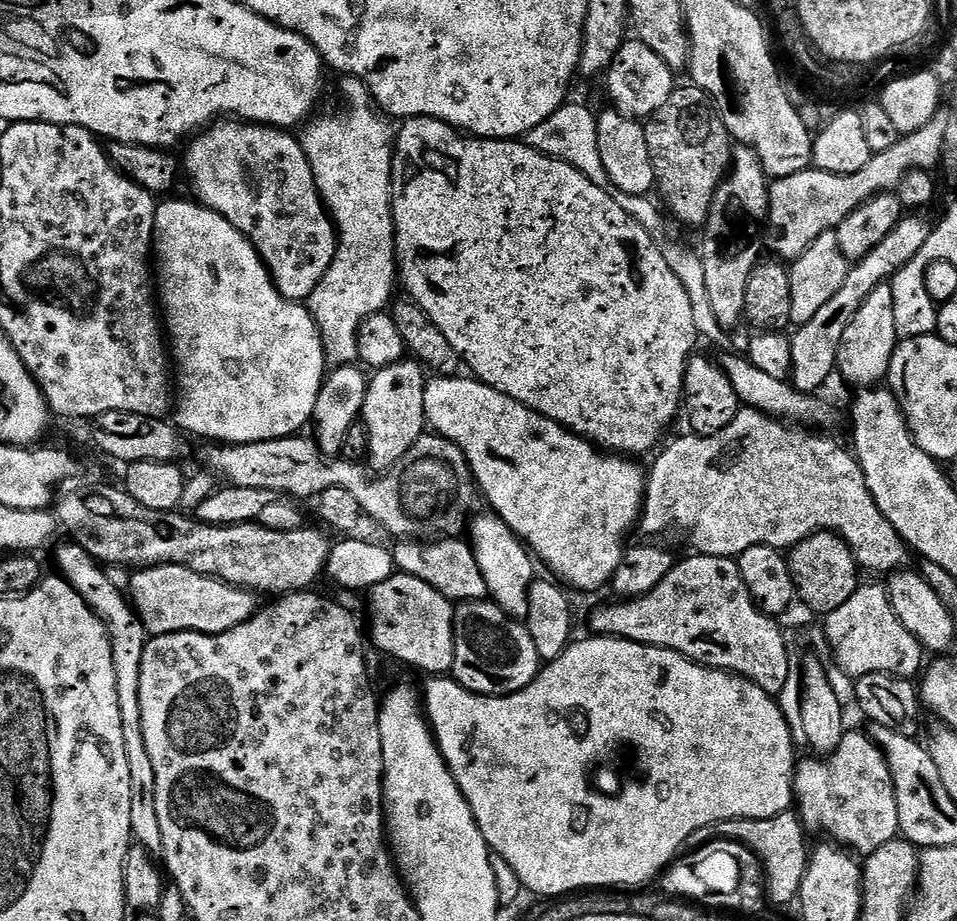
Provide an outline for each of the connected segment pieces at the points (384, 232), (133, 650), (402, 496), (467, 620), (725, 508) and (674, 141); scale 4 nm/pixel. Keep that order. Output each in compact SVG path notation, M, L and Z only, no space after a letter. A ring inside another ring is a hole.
M344 76L341 81L340 92L344 95L344 109L342 109L341 112L334 113L333 116L317 115L315 119L313 119L311 123L303 129L303 132L305 132L304 136L302 135L304 153L310 162L310 166L314 170L316 185L320 191L321 198L324 199L324 207L328 209L329 215L332 218L333 223L336 225L336 231L338 233L335 260L331 263L330 270L328 270L323 276L322 282L315 287L313 294L308 296L306 301L308 312L311 313L316 320L316 324L319 326L320 333L323 336L325 363L333 369L340 368L342 365L357 363L359 361L359 330L367 318L375 314L379 314L387 309L387 306L393 299L392 292L394 290L394 286L396 287L398 280L396 223L392 217L392 201L394 199L394 180L392 184L392 151L395 150L396 144L398 145L398 132L394 127L393 121L389 119L385 113L380 111L376 101L373 100L372 95L370 94L370 90L359 78L357 78L357 76Z
M67 542L56 552L59 575L90 606L90 610L102 622L110 638L110 650L114 654L114 674L118 682L118 706L122 714L122 736L126 738L126 762L130 762L130 782L132 783L132 806L130 820L132 834L137 845L148 853L163 853L162 826L158 826L158 806L156 805L156 779L154 762L146 750L146 738L142 734L142 710L140 709L140 683L142 682L142 658L150 634L136 613L131 599L107 576L105 565L96 560L80 544Z
M297 434L295 436L284 436L281 440L263 440L262 442L254 442L253 444L226 444L223 446L212 446L208 453L205 454L204 460L209 469L213 473L219 474L221 477L225 476L227 483L234 488L253 488L254 490L266 490L267 492L275 494L280 498L295 498L297 501L304 500L307 496L312 498L318 498L326 490L330 490L334 486L342 486L346 490L350 490L350 494L354 494L354 498L358 498L358 506L362 506L365 517L369 521L377 520L386 531L392 536L400 536L401 541L404 542L431 542L433 540L442 540L445 538L460 538L469 531L470 521L473 519L474 513L477 511L476 508L476 496L478 500L478 489L476 487L476 480L472 477L472 467L468 465L468 459L464 457L464 451L457 446L454 442L450 442L445 436L438 436L435 434L425 434L418 438L418 442L414 442L414 446L409 450L403 458L400 459L398 465L398 473L400 472L400 480L396 474L380 474L377 480L371 480L368 477L369 469L363 468L360 464L355 464L352 460L344 460L345 458L333 458L324 455L320 451L320 448L316 445L315 439L308 438L303 440L303 435Z
M491 599L466 600L455 605L456 650L451 675L469 692L509 696L534 682L542 661L527 623L508 616Z
M741 407L740 413L736 415L734 422L730 422L730 426L726 426L726 430L718 430L718 434L710 434L709 436L687 435L678 437L653 462L652 472L650 468L650 473L647 475L644 507L638 521L638 528L639 531L644 531L648 538L664 536L667 532L685 532L688 535L689 542L696 547L693 549L701 556L738 558L743 552L750 550L750 546L765 544L771 548L791 550L803 542L804 539L809 539L816 532L833 532L848 544L849 549L856 558L857 565L861 569L869 568L872 572L891 574L905 567L904 559L910 556L908 545L905 544L904 539L894 530L894 526L890 526L890 522L884 517L882 510L878 510L878 506L866 486L866 478L864 477L863 470L860 469L859 460L856 459L849 449L847 452L834 437L828 436L832 434L821 434L819 431L809 430L803 426L793 426L791 423L778 420L774 416L768 416L764 412L758 411L757 408Z
M677 87L670 94L666 106L662 106L662 110L658 110L653 116L647 117L644 133L646 134L646 146L650 146L650 158L654 162L658 192L664 195L669 210L682 223L699 229L707 225L714 196L720 189L720 183L731 169L734 141L732 135L726 130L724 119L720 117L720 109L716 107L712 97L703 88L687 87Z

